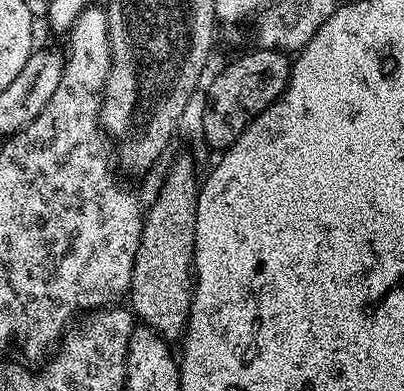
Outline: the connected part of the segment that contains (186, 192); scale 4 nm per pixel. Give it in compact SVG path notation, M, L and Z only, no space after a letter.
M177 157L169 165L165 178L161 181L161 190L153 202L148 202L144 210L145 226L139 241L139 251L135 257L135 267L131 271L131 283L127 294L136 320L142 325L149 326L166 341L176 342L185 332L185 324L189 321L189 312L193 302L193 256L195 255L195 219L197 218L197 190L199 188L199 173L197 165L189 157Z

